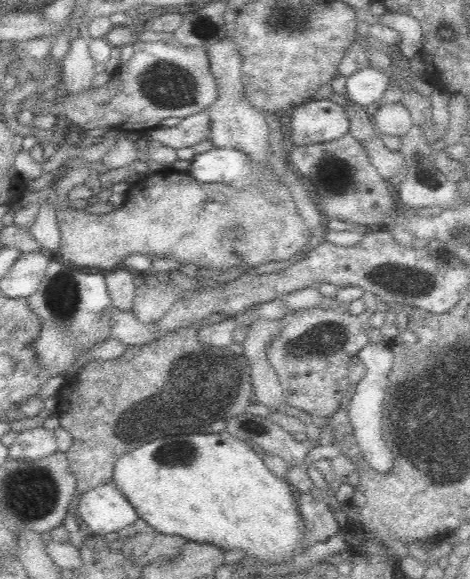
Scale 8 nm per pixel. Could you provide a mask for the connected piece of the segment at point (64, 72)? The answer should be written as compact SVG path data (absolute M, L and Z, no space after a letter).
M81 35L71 40L65 56L59 61L58 75L69 94L78 94L92 88L96 62L89 51L89 40L90 37Z

